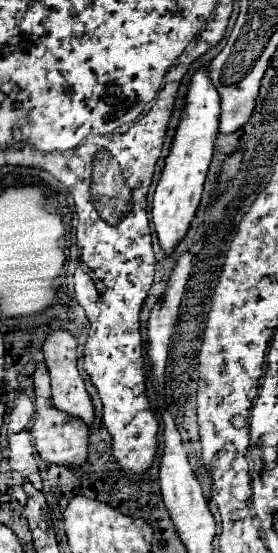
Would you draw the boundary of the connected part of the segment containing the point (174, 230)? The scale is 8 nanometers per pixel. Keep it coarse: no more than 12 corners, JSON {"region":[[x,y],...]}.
{"region":[[193,72],[151,210],[171,254],[203,194],[221,96]]}

